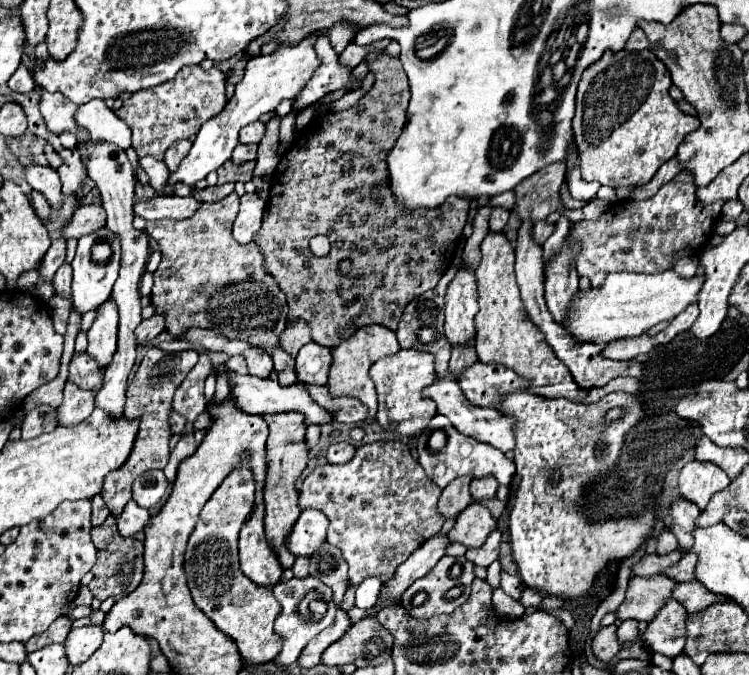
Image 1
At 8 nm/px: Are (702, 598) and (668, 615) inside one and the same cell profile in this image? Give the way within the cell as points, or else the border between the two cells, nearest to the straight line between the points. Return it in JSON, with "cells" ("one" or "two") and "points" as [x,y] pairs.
{"cells":"two","points":[[671,598],[678,601],[678,603],[680,603],[680,605],[682,605],[682,607],[686,609],[687,614]]}

